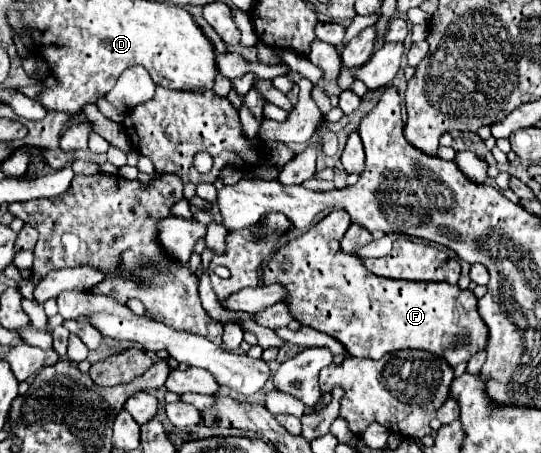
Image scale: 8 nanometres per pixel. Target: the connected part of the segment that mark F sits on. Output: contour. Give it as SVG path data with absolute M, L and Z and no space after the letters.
M342 209L330 211L322 221L312 225L302 235L294 237L290 243L282 245L270 255L262 265L262 283L280 283L286 289L286 305L292 317L302 325L338 339L346 353L352 357L378 359L396 349L424 349L444 357L452 367L468 361L474 353L482 351L488 341L488 329L478 317L478 299L472 291L462 291L458 285L446 283L412 283L377 276L366 269L362 260L345 253L340 245L346 229L350 227L350 217Z

